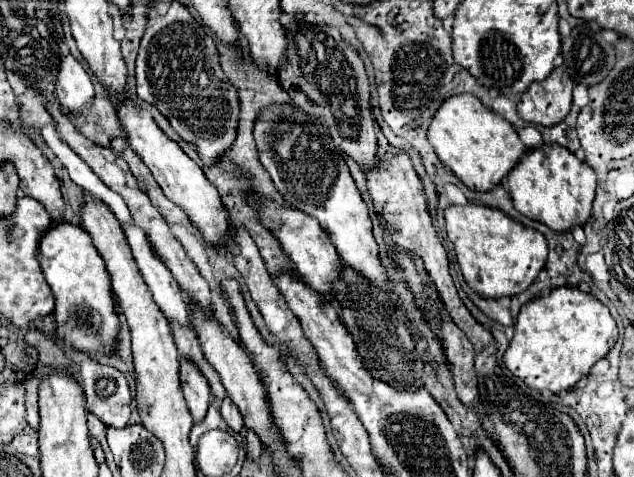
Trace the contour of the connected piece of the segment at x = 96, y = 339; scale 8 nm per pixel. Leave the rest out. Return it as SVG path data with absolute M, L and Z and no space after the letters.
M52 221L46 233L40 237L36 257L56 299L58 339L66 341L74 349L90 351L92 357L96 357L98 349L110 353L116 345L118 317L114 313L114 301L110 293L110 275L88 233L80 229L80 225L72 225L68 221Z

